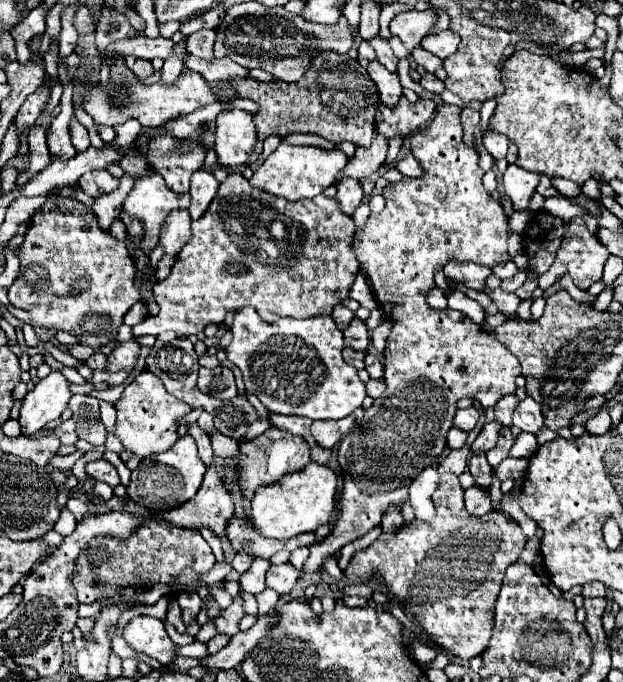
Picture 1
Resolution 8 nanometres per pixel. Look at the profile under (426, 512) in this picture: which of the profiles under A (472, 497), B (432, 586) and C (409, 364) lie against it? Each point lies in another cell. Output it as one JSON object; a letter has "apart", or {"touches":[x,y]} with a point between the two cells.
{"A":"apart","B":{"touches":[432,503]},"C":{"touches":[414,478]}}

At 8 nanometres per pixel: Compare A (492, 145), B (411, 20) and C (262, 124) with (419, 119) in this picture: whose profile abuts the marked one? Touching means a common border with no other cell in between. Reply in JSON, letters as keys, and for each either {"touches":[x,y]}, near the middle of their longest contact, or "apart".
{"A":"apart","B":"apart","C":{"touches":[375,118]}}

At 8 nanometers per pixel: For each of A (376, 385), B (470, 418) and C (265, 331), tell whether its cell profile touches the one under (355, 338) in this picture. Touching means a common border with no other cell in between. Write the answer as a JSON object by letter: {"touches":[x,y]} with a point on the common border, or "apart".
{"A":"apart","B":"apart","C":{"touches":[343,339]}}

